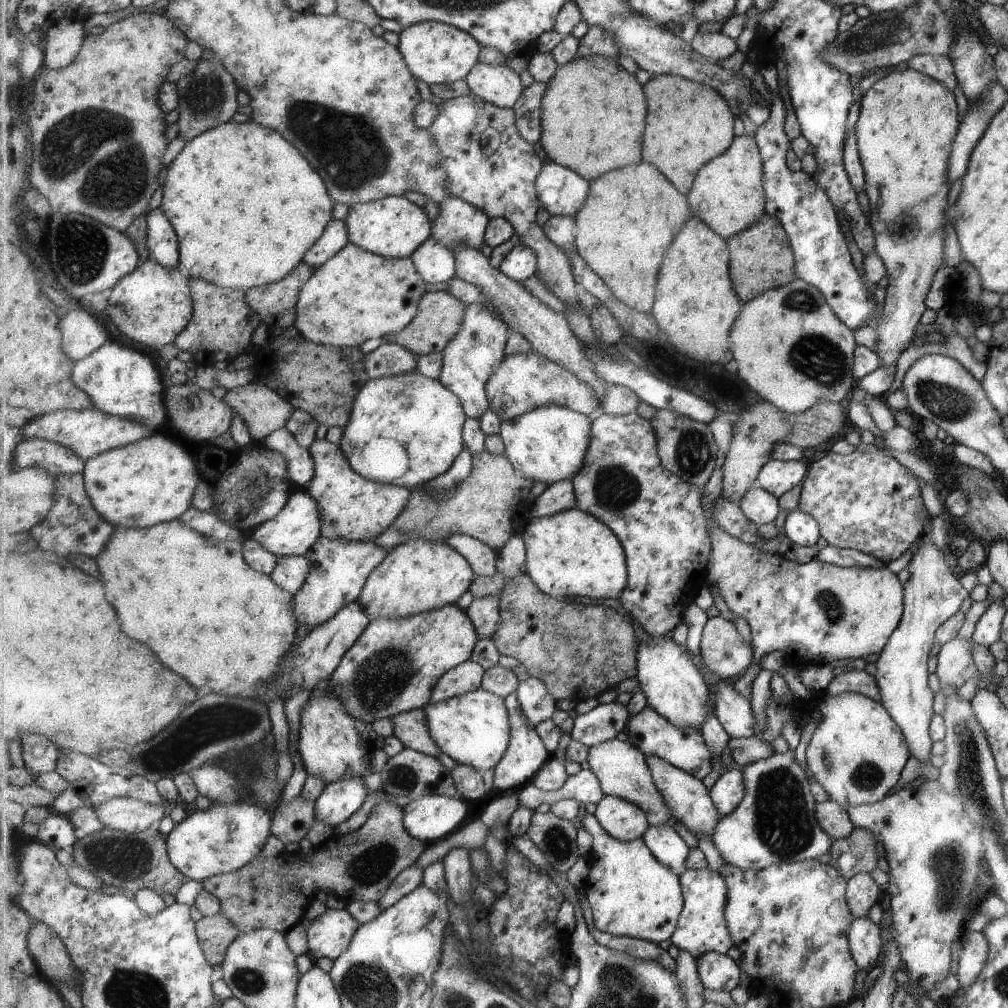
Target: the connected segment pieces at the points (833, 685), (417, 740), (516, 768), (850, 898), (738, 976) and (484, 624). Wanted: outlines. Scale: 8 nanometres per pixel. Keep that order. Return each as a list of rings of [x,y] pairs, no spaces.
[[[863,669],[847,670],[831,677],[822,694],[835,696],[837,693],[859,693],[871,697],[874,701],[882,698],[874,676]]]
[[[424,708],[415,709],[393,717],[396,724],[395,735],[406,747],[437,757],[442,748],[433,738],[428,725],[428,716]]]
[[[517,691],[506,697],[506,705],[510,710],[510,723],[512,726],[510,746],[501,762],[497,764],[495,768],[496,775],[494,776],[494,786],[503,794],[517,792],[527,786],[542,770],[546,762],[553,757],[547,750],[546,744],[543,742],[537,728],[525,714]]]
[[[858,873],[847,879],[846,899],[854,919],[865,916],[871,904],[877,902],[879,887],[867,873]]]
[[[711,951],[697,958],[701,980],[706,988],[733,992],[742,982],[742,968],[734,958]]]
[[[487,595],[483,598],[474,599],[466,610],[474,625],[477,627],[477,632],[480,639],[492,639],[498,631],[500,625],[500,597],[499,595]]]

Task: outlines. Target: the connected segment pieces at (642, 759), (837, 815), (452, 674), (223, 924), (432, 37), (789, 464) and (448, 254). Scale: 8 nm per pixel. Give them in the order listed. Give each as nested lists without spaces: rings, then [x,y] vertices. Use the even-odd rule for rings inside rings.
[[[617,739],[590,747],[588,764],[591,770],[599,777],[604,794],[619,797],[637,804],[647,812],[651,825],[667,825],[671,828],[671,820],[675,818],[674,812],[667,804],[658,784],[655,782],[646,754],[629,741]]]
[[[825,800],[815,803],[814,812],[818,824],[830,836],[831,840],[842,839],[850,835],[853,825],[846,809],[835,801]]]
[[[473,659],[452,668],[438,680],[430,703],[441,703],[456,696],[466,695],[482,687],[486,669]]]
[[[225,912],[212,917],[202,917],[197,924],[198,937],[206,952],[207,960],[213,966],[221,965],[226,959],[227,949],[235,939],[240,937],[241,930],[236,923],[227,918]]]
[[[439,21],[412,24],[400,33],[399,50],[415,78],[427,85],[455,83],[466,79],[480,62],[482,45],[469,33]]]
[[[772,458],[762,468],[754,487],[765,489],[777,498],[781,498],[785,492],[803,482],[807,469],[800,459],[782,461]]]
[[[431,237],[411,256],[427,283],[451,281],[456,277],[456,256],[445,244]]]

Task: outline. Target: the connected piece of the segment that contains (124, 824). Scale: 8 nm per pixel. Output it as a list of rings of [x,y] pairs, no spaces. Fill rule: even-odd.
[[[117,797],[102,804],[96,811],[105,827],[128,833],[157,828],[165,816],[163,805],[154,805],[129,797]]]

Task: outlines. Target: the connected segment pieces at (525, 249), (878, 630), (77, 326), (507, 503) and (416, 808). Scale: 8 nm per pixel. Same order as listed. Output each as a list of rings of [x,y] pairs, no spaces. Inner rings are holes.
[[[519,243],[498,267],[512,279],[523,281],[538,274],[538,255],[531,247]]]
[[[717,469],[705,485],[702,499],[712,540],[708,582],[713,582],[714,586],[719,588],[727,608],[746,621],[753,648],[753,662],[742,676],[733,680],[733,688],[751,702],[752,682],[762,669],[759,660],[773,650],[781,650],[788,661],[807,661],[811,665],[822,665],[841,658],[855,660],[867,654],[879,654],[902,618],[904,598],[901,598],[901,582],[895,575],[885,566],[879,569],[838,567],[815,558],[798,564],[778,554],[761,552],[757,545],[739,540],[739,537],[734,537],[716,521],[714,506],[723,497],[723,491],[724,474],[722,469]]]
[[[85,310],[69,312],[61,322],[63,349],[75,362],[93,355],[109,340],[107,330]]]
[[[485,450],[474,455],[473,464],[472,473],[445,498],[431,494],[424,487],[413,490],[407,507],[376,539],[377,544],[389,552],[407,540],[429,538],[446,541],[459,533],[479,539],[499,552],[512,536],[523,534],[533,519],[531,510],[536,498],[531,498],[531,486],[535,481],[519,474],[505,454],[494,456]]]
[[[427,795],[410,801],[404,811],[407,830],[429,844],[447,837],[469,820],[467,799],[461,795]]]

